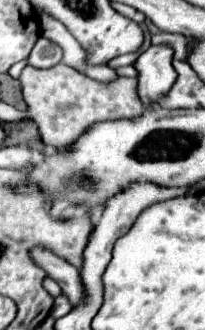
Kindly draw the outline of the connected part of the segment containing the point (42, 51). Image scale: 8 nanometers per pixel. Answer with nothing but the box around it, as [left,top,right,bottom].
[28,38,62,68]

